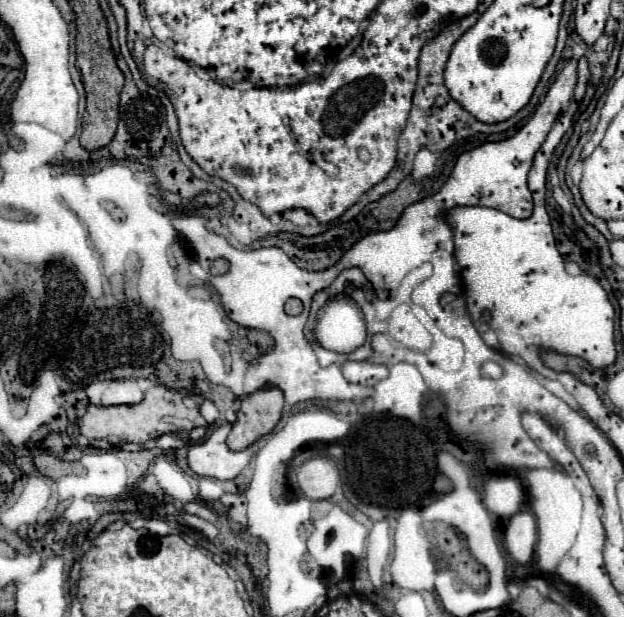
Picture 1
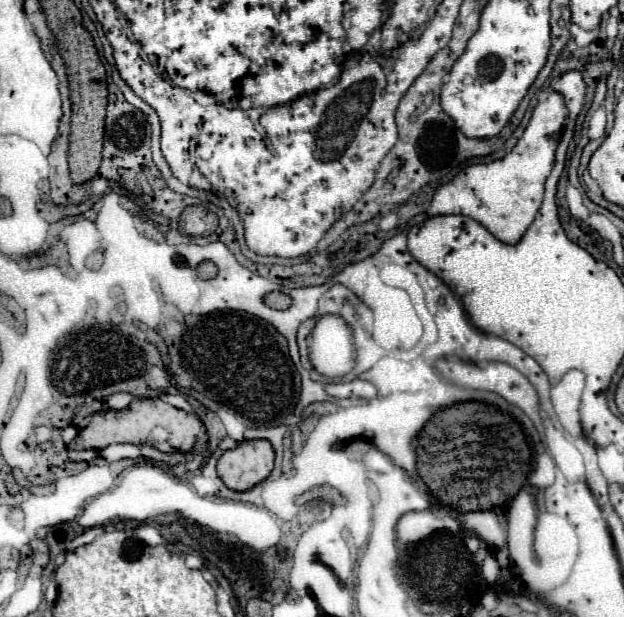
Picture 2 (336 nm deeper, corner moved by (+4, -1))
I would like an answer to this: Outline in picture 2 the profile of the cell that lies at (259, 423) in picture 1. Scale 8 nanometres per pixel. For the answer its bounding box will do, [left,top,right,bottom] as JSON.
[217,441,273,491]

